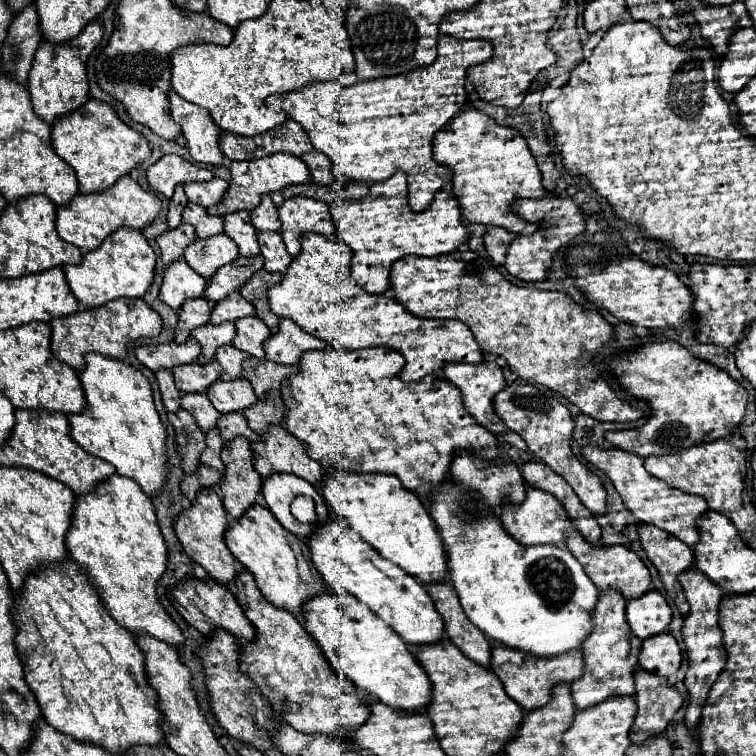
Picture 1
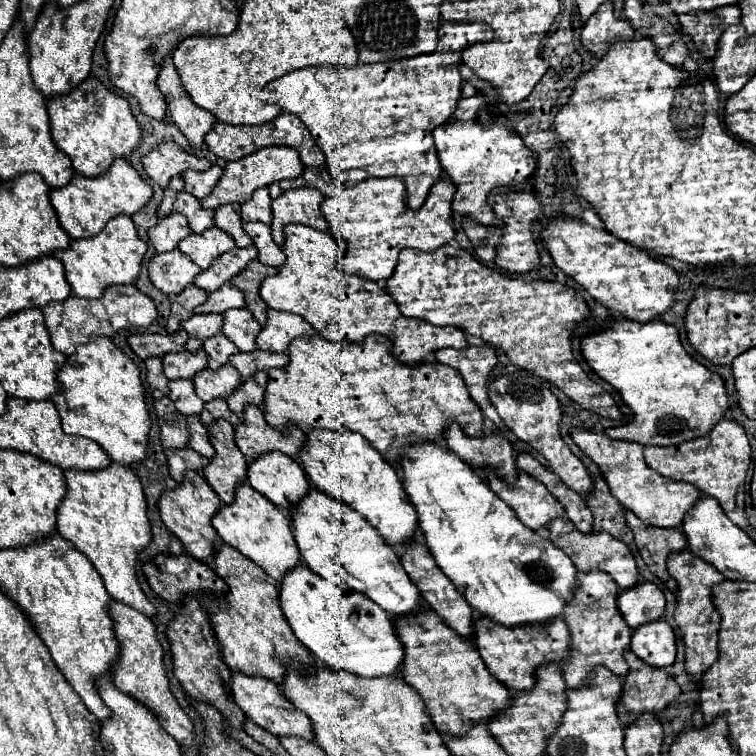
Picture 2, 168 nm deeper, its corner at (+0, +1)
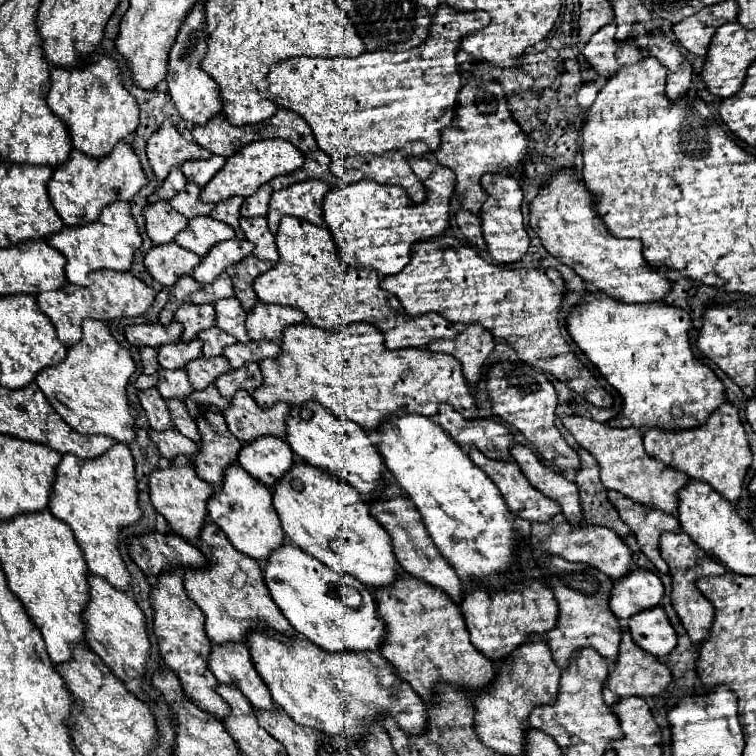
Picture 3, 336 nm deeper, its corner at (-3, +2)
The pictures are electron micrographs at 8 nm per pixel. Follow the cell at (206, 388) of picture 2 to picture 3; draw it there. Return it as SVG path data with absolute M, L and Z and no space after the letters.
M222 355L218 357L200 357L200 359L192 359L190 363L186 363L186 373L188 379L192 383L194 389L206 389L210 383L214 383L214 379L226 371L232 371L228 359L224 359Z

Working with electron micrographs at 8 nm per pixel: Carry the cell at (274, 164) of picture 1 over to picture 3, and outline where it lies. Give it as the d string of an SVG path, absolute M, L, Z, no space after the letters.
M284 139L254 141L250 145L244 145L238 153L234 153L232 157L226 159L226 165L210 179L210 183L206 183L202 187L200 199L204 203L218 203L222 199L234 197L234 195L248 197L248 195L256 193L256 189L260 185L268 183L270 179L274 179L278 175L288 175L288 173L300 169L302 163L304 163L304 155L290 141L284 141Z

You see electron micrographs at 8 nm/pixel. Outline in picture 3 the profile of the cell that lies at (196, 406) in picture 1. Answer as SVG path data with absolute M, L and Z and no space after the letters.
M160 369L158 371L158 383L156 383L156 389L160 391L160 395L164 399L172 399L172 397L178 397L178 399L186 399L186 395L190 395L192 387L190 387L190 381L188 381L188 375L184 369Z

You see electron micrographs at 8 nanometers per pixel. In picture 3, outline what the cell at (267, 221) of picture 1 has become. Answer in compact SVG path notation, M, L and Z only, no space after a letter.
M266 183L254 195L246 197L240 209L242 217L264 217L268 213L268 201L272 195L272 187Z

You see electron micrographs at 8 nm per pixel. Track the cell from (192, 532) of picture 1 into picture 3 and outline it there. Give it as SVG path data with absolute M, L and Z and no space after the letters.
M180 455L170 463L170 467L152 471L148 477L148 487L150 487L150 501L152 501L154 509L168 521L172 531L182 535L188 541L196 539L204 525L206 503L208 503L210 495L214 493L214 487L210 483L198 479L192 459Z

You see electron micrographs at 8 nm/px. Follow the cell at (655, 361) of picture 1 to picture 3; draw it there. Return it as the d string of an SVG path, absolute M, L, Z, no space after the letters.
M590 293L588 297L584 297L582 301L576 303L576 307L566 315L566 327L568 327L568 333L570 337L574 339L574 343L586 353L586 357L600 369L600 373L604 375L604 379L622 395L622 411L612 419L612 425L614 427L636 427L636 429L648 429L648 427L662 427L662 429L690 429L690 427L696 427L700 423L704 423L708 419L708 415L718 409L718 405L722 405L726 401L726 393L724 393L724 385L722 381L714 375L714 371L710 367L706 367L702 361L698 361L692 351L690 351L690 335L688 331L692 329L692 319L686 311L678 309L678 307L672 307L672 305L666 305L662 301L658 303L622 303L622 301L616 301L612 299L610 295L606 293Z

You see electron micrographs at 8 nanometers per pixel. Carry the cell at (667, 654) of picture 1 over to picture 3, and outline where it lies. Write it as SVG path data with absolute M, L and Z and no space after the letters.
M660 605L634 615L630 619L630 633L644 651L656 657L664 657L676 647L676 631Z

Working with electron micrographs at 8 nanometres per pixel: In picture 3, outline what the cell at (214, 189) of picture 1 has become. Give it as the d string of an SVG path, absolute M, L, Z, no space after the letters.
M212 155L206 161L186 161L186 163L180 165L180 169L182 169L182 173L186 175L188 181L194 181L196 185L204 187L212 179L212 175L218 173L224 167L224 163L226 163L224 157Z

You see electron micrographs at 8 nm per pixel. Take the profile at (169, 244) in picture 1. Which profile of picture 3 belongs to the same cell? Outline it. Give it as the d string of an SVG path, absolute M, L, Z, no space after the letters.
M156 201L144 209L146 233L154 245L164 245L174 241L174 237L186 229L188 219L178 215L168 201Z

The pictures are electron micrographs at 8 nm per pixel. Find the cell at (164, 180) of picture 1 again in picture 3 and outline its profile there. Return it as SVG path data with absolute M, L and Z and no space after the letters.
M164 121L158 131L148 139L148 161L156 179L166 179L172 167L182 165L188 159L208 159L212 153L194 141L186 141L172 121Z

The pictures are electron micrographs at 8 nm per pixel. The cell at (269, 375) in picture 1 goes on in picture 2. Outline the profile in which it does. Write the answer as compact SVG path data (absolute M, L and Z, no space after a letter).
M255 350L255 352L239 352L235 356L231 356L229 360L241 374L243 380L249 380L255 372L259 370L271 370L271 368L285 368L289 362L287 354L271 354L271 352L263 352L263 350Z

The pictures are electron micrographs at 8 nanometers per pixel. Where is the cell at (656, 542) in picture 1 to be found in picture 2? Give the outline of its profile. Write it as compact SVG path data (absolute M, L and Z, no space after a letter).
M625 510L625 518L627 518L627 526L633 530L635 534L635 544L639 548L639 554L643 556L645 564L649 566L649 570L653 574L657 574L659 578L665 580L667 588L677 594L677 582L667 576L667 558L673 552L683 552L687 546L687 538L681 530L665 530L665 528L657 528L657 526L649 526L645 522L641 522L633 512Z

